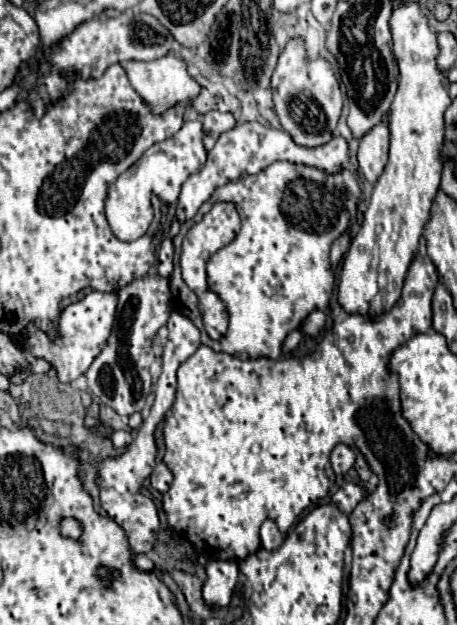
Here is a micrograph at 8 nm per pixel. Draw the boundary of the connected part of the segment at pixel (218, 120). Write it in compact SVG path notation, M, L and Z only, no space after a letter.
M210 111L204 115L204 147L210 151L216 143L216 139L234 127L234 117L230 113L220 113L220 111Z

